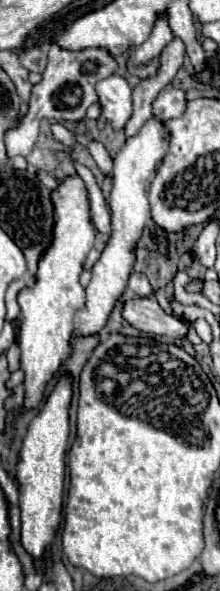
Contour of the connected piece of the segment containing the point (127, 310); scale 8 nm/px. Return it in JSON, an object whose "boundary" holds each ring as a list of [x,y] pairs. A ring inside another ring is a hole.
{"boundary":[[[152,295],[134,297],[134,299],[126,301],[122,307],[122,317],[138,331],[166,335],[166,337],[174,337],[174,339],[186,337],[188,327],[192,325],[192,321],[186,317],[178,319],[174,315],[168,315]]]}

